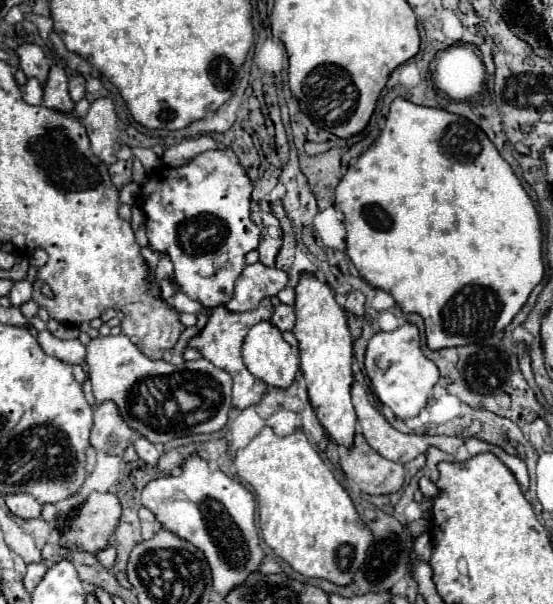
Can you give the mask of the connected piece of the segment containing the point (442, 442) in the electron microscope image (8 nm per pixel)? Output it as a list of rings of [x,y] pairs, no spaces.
[[[354,382],[354,386],[352,386],[352,402],[354,402],[354,410],[356,410],[356,414],[358,414],[358,424],[360,424],[360,430],[362,430],[364,438],[368,440],[368,444],[370,444],[378,454],[382,454],[382,456],[388,458],[388,460],[406,464],[406,462],[414,460],[418,454],[426,454],[426,450],[428,450],[430,446],[436,446],[436,448],[440,448],[440,450],[444,450],[444,452],[450,452],[450,454],[456,454],[456,450],[458,450],[460,446],[464,446],[464,440],[462,440],[462,438],[454,438],[454,436],[402,434],[402,432],[394,430],[394,428],[388,424],[388,420],[368,402],[366,390],[364,390],[358,382]]]

